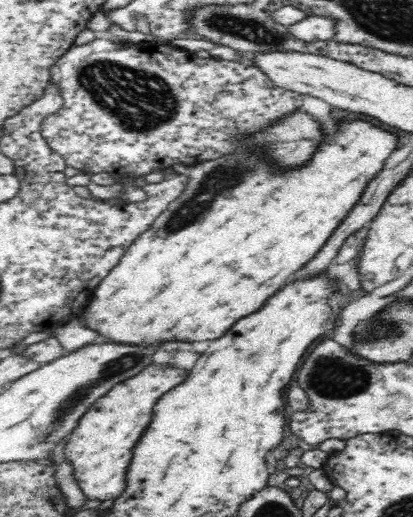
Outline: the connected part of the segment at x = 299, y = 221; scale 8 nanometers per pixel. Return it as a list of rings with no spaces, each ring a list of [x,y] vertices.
[[[340,120],[336,134],[326,134],[324,142],[320,144],[320,150],[314,154],[312,162],[308,162],[308,166],[294,170],[294,172],[286,172],[286,174],[276,174],[272,172],[270,166],[264,164],[264,160],[256,158],[254,154],[232,154],[232,156],[224,156],[212,162],[204,161],[194,167],[190,167],[190,177],[184,192],[172,201],[168,208],[153,222],[150,230],[144,231],[128,247],[128,250],[122,254],[122,258],[117,262],[116,266],[109,270],[108,274],[100,280],[98,286],[92,290],[87,302],[84,304],[82,314],[78,316],[78,320],[82,322],[84,327],[98,332],[102,342],[116,342],[116,344],[136,344],[136,346],[158,346],[162,342],[170,342],[170,340],[178,340],[178,342],[202,342],[202,340],[212,340],[212,338],[220,338],[224,336],[234,322],[238,322],[240,318],[260,310],[264,306],[264,302],[282,286],[290,283],[291,275],[298,272],[306,262],[324,246],[330,238],[330,234],[336,230],[336,226],[348,216],[348,212],[352,210],[352,206],[358,202],[360,194],[364,192],[368,180],[374,178],[374,174],[378,170],[382,171],[384,160],[396,150],[396,136],[390,134],[386,130],[380,130],[378,126],[372,126],[370,122],[344,122]]]

